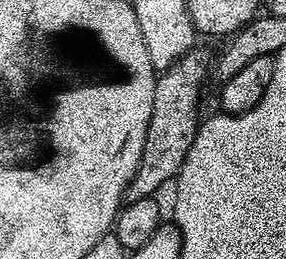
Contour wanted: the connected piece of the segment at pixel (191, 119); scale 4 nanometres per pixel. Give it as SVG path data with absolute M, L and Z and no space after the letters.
M194 47L183 54L171 67L160 70L155 83L155 99L151 103L151 123L147 123L147 139L143 143L143 155L139 155L139 167L131 179L125 192L125 201L147 199L154 196L159 187L170 183L176 178L177 172L183 167L183 159L187 159L187 151L191 151L191 143L195 143L198 125L201 117L201 88L205 80L211 77L211 57L208 57L200 47Z

